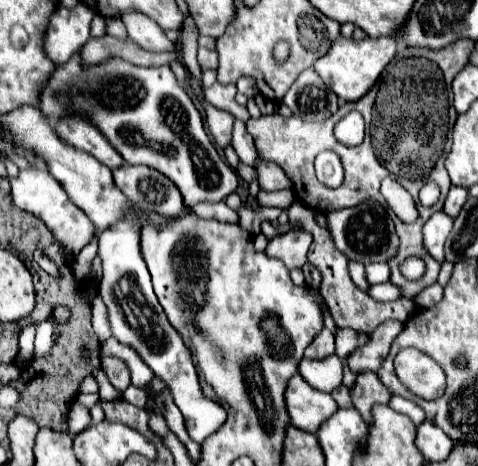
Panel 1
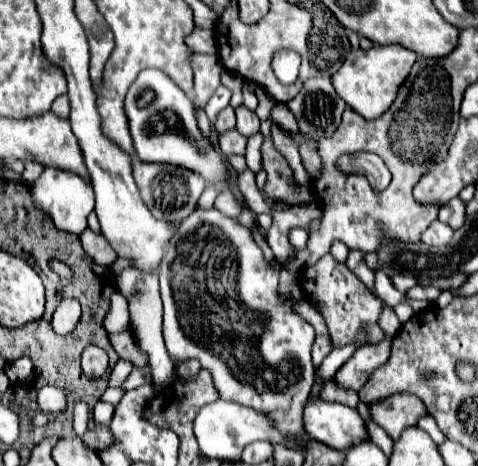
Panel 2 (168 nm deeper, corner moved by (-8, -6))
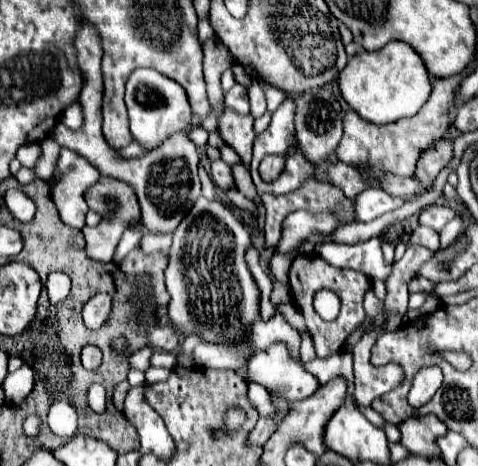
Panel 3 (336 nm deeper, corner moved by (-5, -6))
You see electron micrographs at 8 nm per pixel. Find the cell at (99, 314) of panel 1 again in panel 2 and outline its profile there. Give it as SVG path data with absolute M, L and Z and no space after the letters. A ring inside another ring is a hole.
M120 292L112 294L112 298L110 298L110 310L108 310L106 318L104 318L106 332L108 334L114 334L116 330L126 328L126 324L130 320L128 316L130 314L128 314L128 302L126 302L126 298Z

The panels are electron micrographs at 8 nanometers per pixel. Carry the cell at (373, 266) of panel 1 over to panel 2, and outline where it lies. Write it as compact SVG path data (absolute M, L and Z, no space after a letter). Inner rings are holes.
M402 274L392 276L392 282L394 282L394 288L398 288L402 294L406 294L406 290L416 286L416 278L408 278L408 276L402 276Z

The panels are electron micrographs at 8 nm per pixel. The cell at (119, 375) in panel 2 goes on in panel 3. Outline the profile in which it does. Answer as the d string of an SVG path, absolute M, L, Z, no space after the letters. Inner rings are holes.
M145 346L145 348L141 348L141 350L137 350L137 352L133 352L133 354L129 354L129 366L131 368L135 368L135 370L141 370L141 372L145 372L147 368L149 368L149 358L151 358L151 354L153 354L153 350L149 348L149 346Z

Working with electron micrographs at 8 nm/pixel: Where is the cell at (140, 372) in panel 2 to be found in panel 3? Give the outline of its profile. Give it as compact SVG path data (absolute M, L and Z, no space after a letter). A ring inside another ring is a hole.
M155 351L151 357L151 367L168 367L173 368L177 364L177 358L172 353Z

